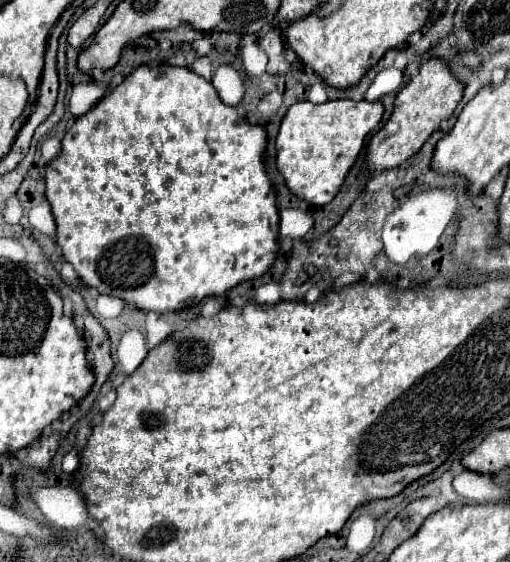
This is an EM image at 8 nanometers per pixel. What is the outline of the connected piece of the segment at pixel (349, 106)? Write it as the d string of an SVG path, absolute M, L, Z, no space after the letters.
M334 99L320 105L300 101L292 105L284 115L276 137L276 165L288 189L314 205L330 203L340 191L350 167L356 163L366 137L378 127L382 115L384 105L380 101L364 99Z

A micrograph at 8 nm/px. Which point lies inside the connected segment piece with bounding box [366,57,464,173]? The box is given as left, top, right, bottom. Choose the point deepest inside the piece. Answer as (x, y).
(432, 95)

